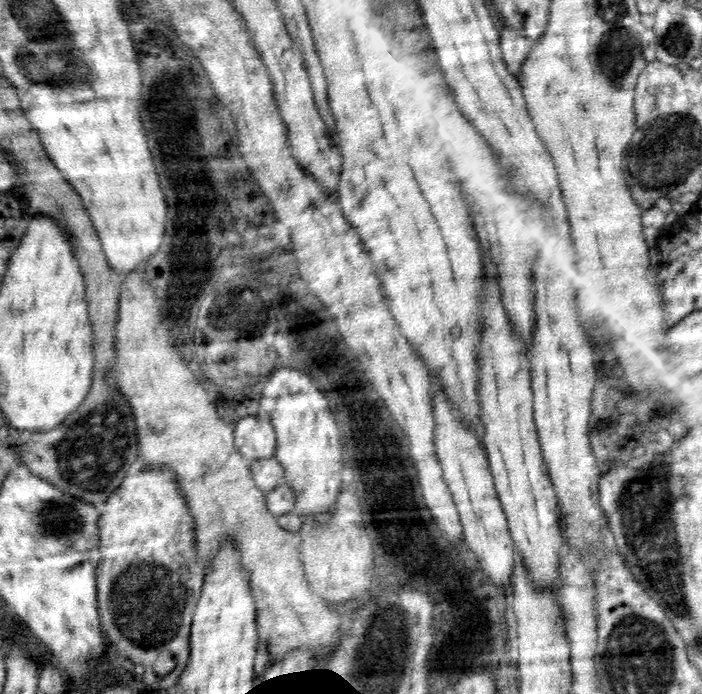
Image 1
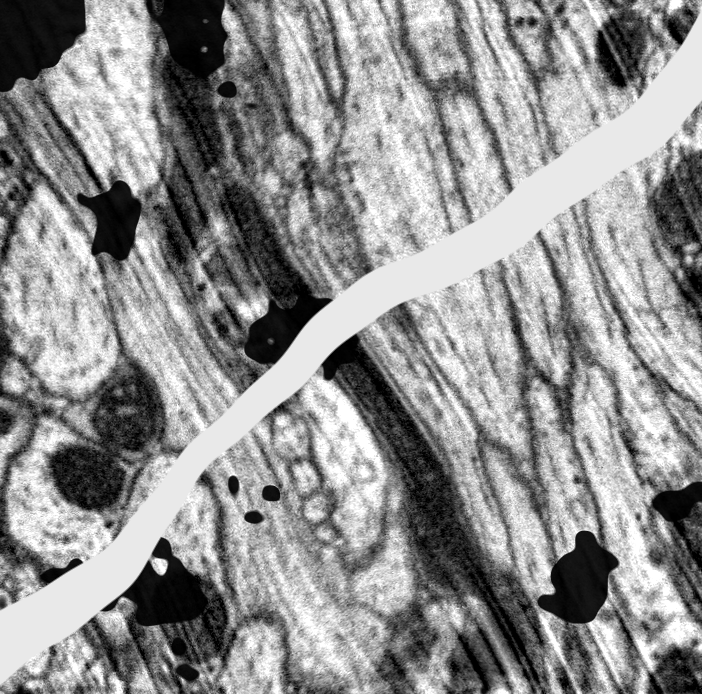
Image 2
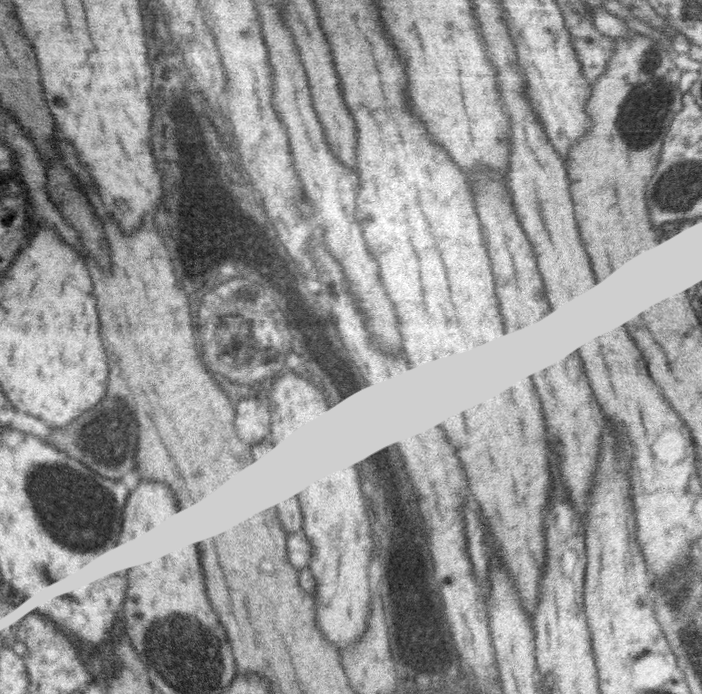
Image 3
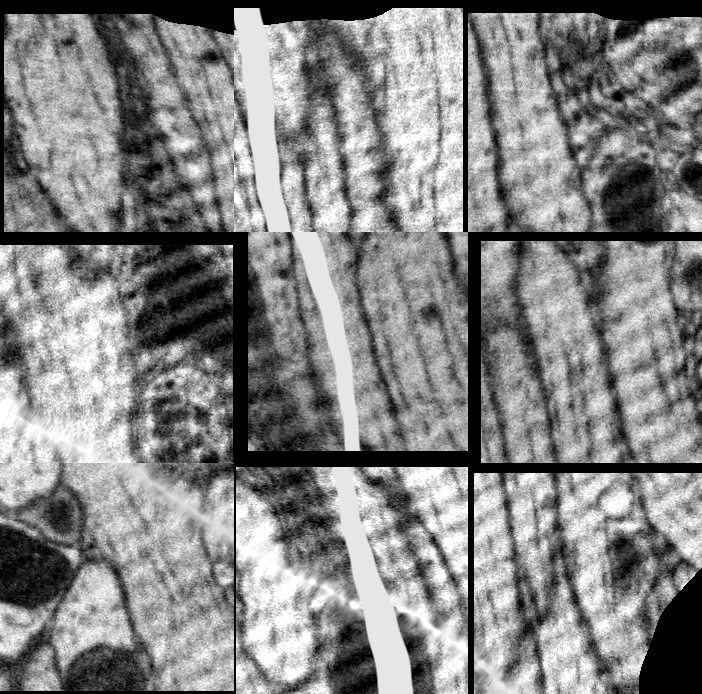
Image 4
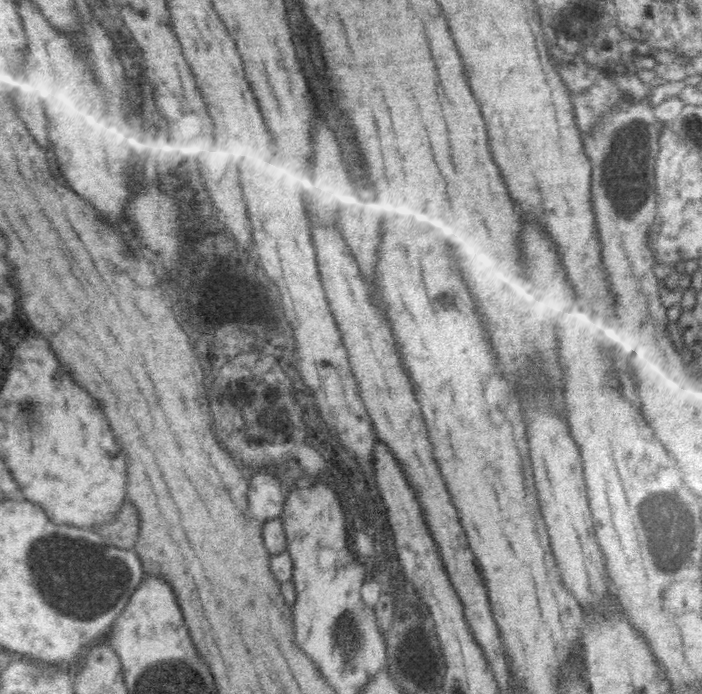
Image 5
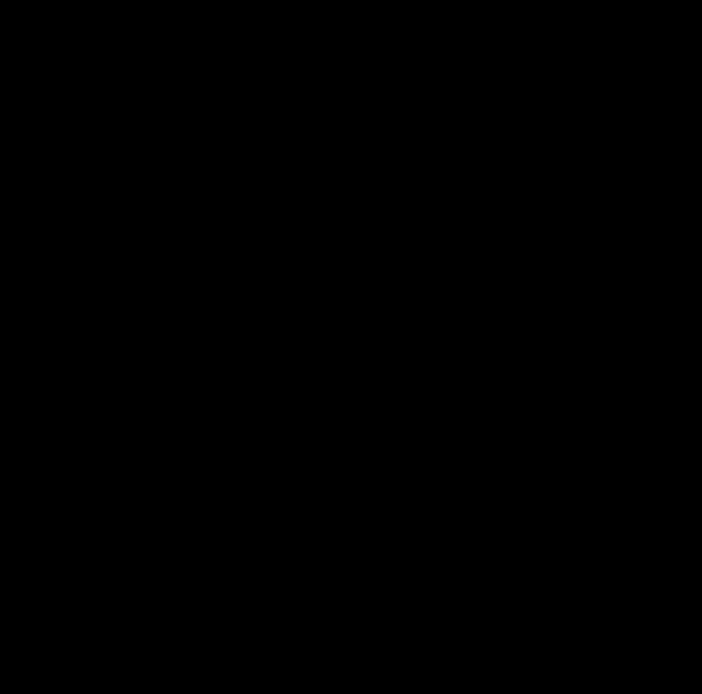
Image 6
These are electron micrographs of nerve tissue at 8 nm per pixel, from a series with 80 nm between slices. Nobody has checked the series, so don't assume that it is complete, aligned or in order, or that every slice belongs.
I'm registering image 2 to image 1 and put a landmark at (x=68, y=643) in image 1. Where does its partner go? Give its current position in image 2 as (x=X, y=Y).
(x=113, y=628)

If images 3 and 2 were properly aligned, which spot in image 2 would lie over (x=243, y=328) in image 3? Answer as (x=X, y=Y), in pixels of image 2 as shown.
(x=232, y=301)

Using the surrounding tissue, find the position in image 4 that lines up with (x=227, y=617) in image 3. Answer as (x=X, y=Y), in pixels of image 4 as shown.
(x=153, y=633)

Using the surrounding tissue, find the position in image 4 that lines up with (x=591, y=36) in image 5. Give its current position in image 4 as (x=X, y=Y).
(x=592, y=82)

